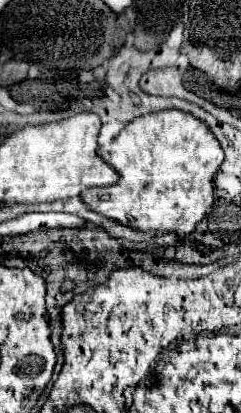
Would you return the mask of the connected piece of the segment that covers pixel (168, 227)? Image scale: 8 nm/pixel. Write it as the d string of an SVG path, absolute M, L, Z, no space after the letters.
M167 109L139 117L131 121L113 139L113 143L99 147L99 157L119 173L119 181L111 187L91 187L81 193L81 199L83 203L87 203L87 207L91 207L91 211L107 219L113 219L121 225L127 223L137 231L175 233L177 241L181 241L213 207L213 175L223 163L223 149L211 135L211 131L193 115L177 109Z

